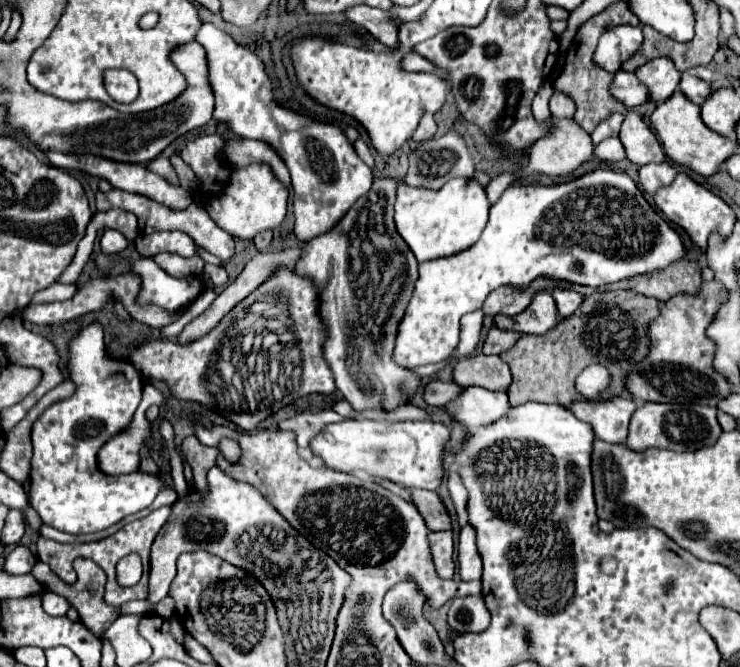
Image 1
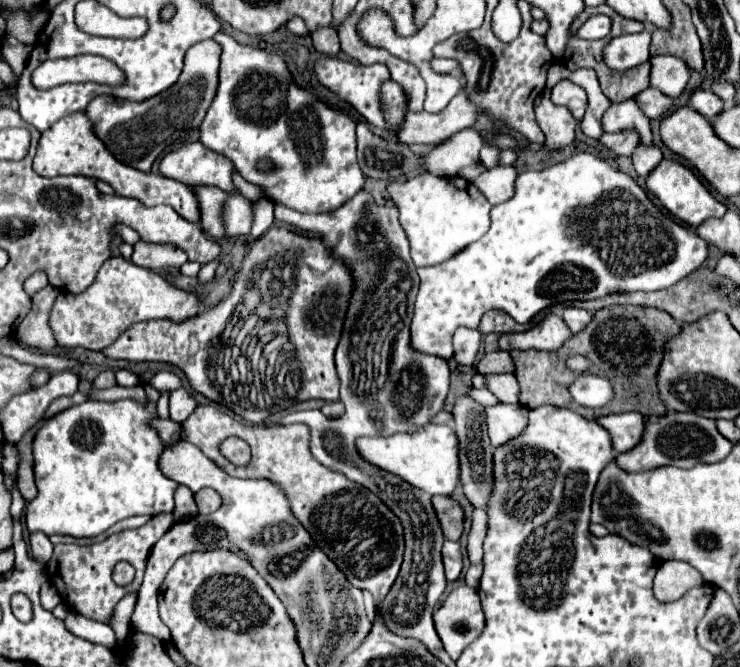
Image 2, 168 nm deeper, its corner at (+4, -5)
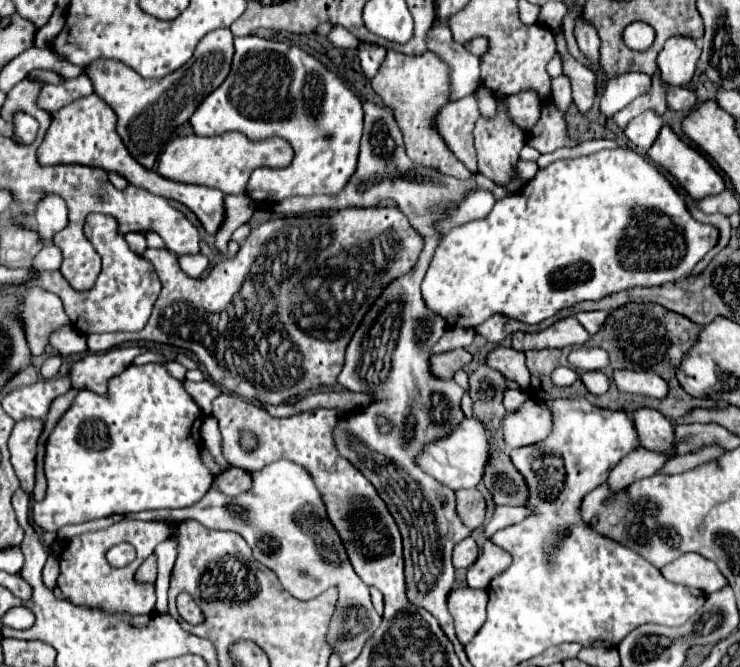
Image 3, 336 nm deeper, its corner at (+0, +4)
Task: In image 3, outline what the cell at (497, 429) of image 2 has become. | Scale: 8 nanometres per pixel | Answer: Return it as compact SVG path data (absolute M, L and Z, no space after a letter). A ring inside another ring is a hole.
M528 399L502 423L504 441L510 447L526 447L548 439L552 433L552 413L546 403Z

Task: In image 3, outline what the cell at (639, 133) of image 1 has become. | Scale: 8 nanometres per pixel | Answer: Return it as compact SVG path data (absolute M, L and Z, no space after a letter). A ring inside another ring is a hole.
M628 73L608 79L606 91L600 101L600 111L606 117L612 117L620 109L624 109L628 103L632 103L638 95L646 93L650 89L650 75L644 73Z

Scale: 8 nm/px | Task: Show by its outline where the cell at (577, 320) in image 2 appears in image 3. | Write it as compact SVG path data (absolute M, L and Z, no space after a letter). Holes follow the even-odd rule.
M588 311L588 313L578 313L576 319L582 323L582 327L588 331L588 333L596 333L600 331L600 327L604 325L604 319L608 317L610 313L608 311Z

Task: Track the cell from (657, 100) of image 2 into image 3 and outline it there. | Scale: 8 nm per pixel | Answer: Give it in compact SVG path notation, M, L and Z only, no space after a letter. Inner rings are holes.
M668 85L668 95L666 95L666 101L668 101L668 107L674 109L674 111L692 111L696 107L696 93L686 89L686 87L672 87Z

